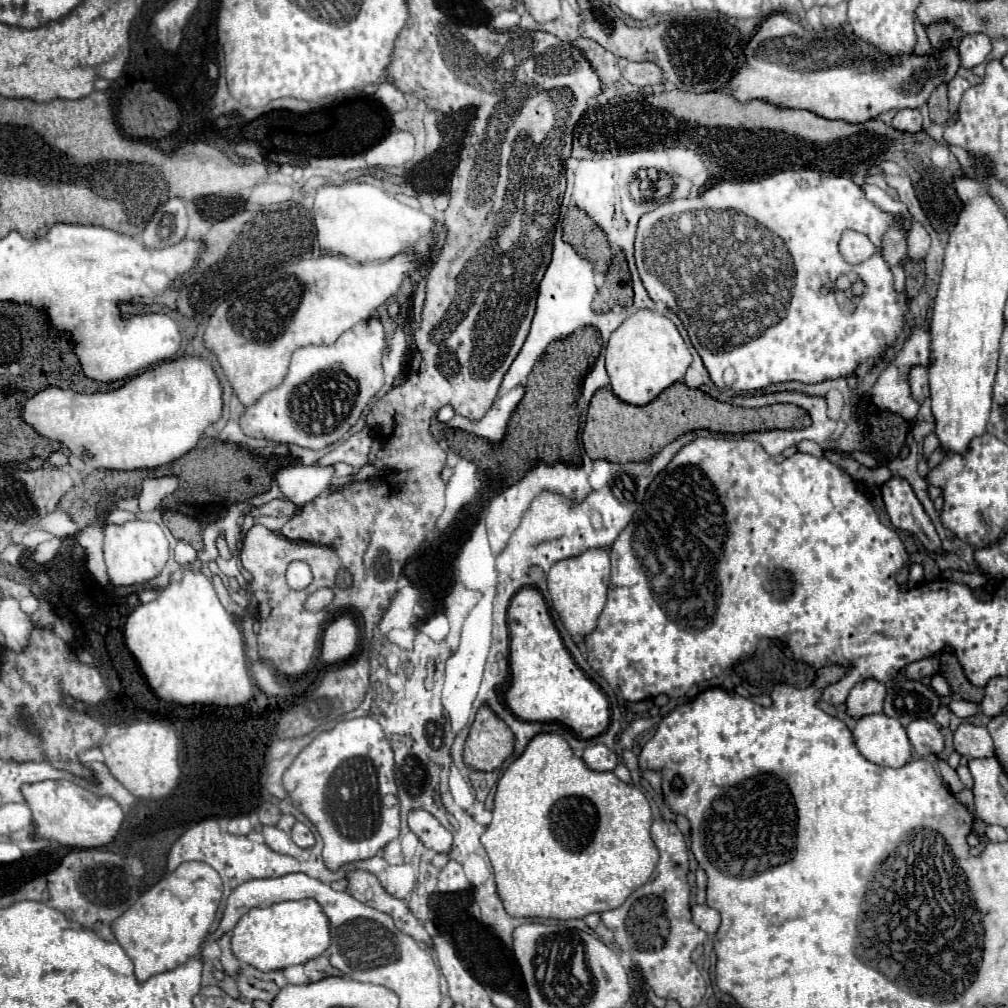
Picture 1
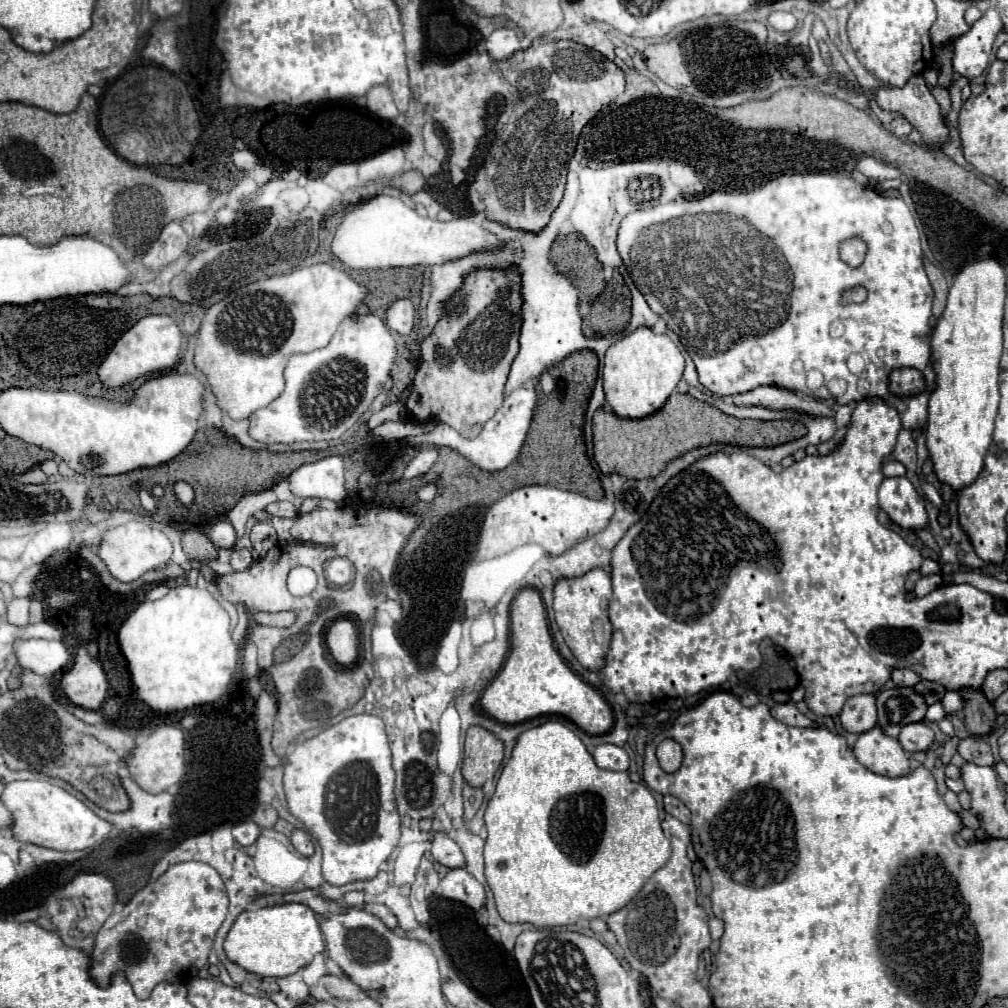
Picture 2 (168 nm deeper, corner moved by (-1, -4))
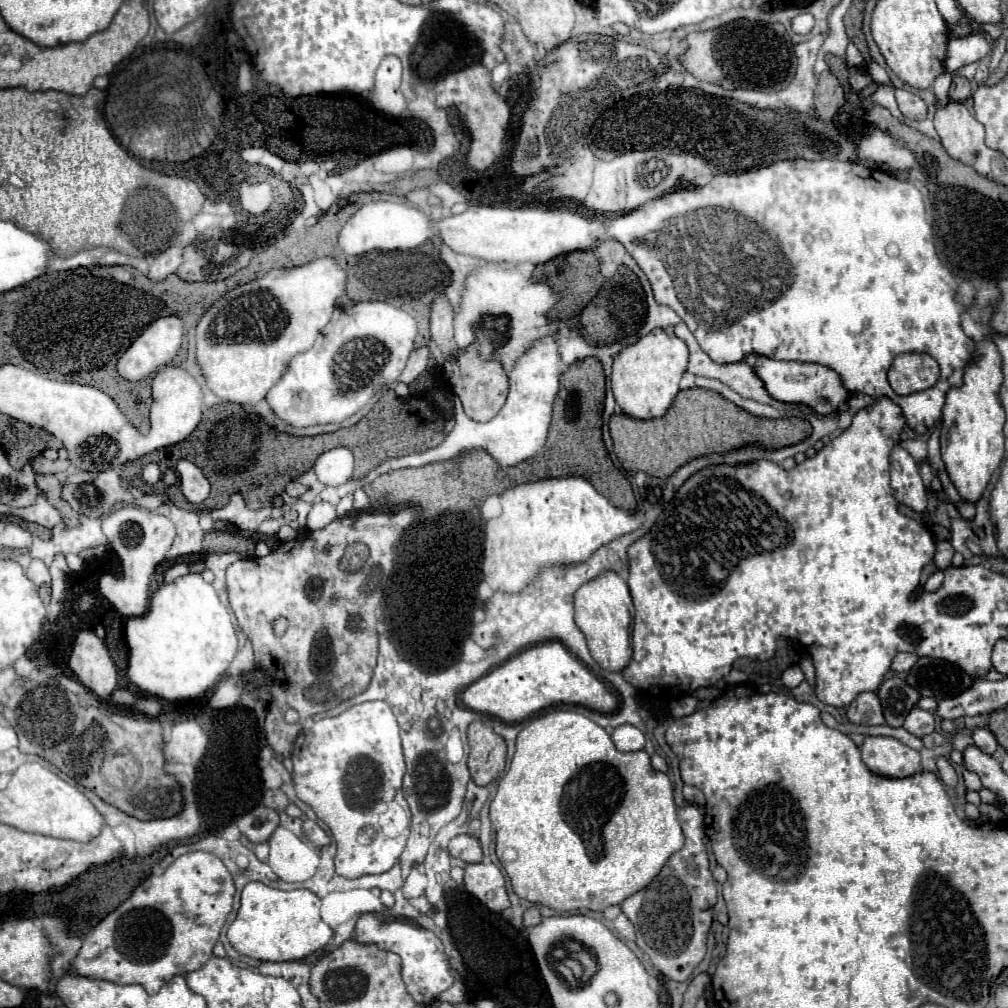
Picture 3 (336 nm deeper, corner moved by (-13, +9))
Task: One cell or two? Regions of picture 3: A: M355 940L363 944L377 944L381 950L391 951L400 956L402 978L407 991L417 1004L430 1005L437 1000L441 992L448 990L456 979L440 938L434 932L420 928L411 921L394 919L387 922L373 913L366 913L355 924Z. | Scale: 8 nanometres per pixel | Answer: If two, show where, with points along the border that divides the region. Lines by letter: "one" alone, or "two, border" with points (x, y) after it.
A: one

